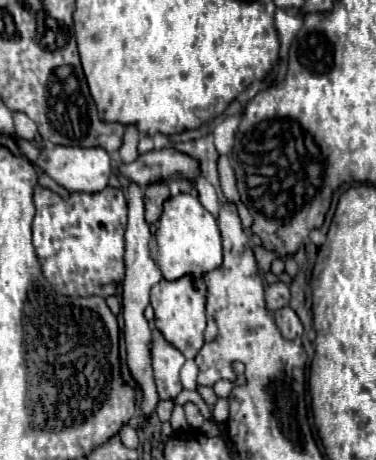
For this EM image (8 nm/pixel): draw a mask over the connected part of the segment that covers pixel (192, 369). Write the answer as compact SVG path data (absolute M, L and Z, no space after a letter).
M186 360L186 364L182 366L180 370L180 380L182 380L182 386L186 390L196 390L196 376L198 376L198 366L194 360Z

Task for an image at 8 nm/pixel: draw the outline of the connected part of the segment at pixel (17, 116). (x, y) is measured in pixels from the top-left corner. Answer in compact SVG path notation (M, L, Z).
M14 112L14 130L24 140L34 140L34 136L38 132L36 124L26 114L22 114L22 112Z

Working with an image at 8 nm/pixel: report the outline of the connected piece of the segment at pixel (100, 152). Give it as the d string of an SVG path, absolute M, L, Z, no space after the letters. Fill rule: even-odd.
M53 146L44 148L42 156L36 160L36 164L60 186L64 186L68 192L100 192L108 186L108 178L112 172L110 156L104 148L81 146Z

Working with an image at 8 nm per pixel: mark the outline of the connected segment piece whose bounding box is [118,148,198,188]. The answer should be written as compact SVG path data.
M162 148L162 150L152 150L146 154L140 154L134 162L130 164L118 164L120 174L126 176L130 182L138 184L140 188L146 188L146 184L158 180L158 178L168 178L168 176L184 176L192 178L198 172L198 164L174 150L174 148Z

